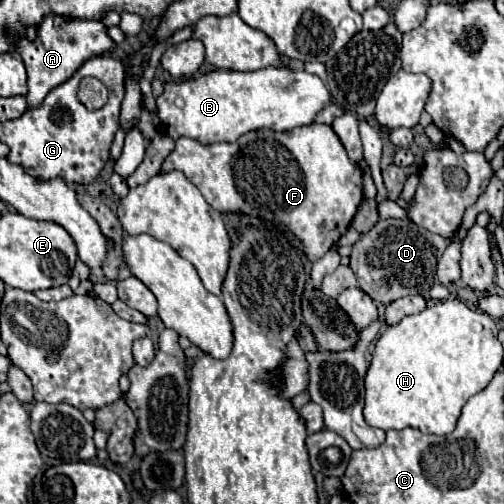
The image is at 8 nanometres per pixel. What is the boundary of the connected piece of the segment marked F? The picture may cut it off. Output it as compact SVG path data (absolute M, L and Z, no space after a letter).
M311 123L289 133L249 131L235 143L201 145L181 137L161 171L177 169L221 213L241 211L289 227L305 245L307 257L317 261L347 231L361 199L361 167L343 151L331 125Z

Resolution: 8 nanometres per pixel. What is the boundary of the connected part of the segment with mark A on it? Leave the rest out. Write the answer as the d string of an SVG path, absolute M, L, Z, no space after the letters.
M47 15L37 27L37 39L31 43L27 37L15 43L15 51L21 55L27 69L27 107L39 107L47 93L67 81L83 61L95 55L105 55L115 43L107 35L107 27L101 21L79 21L63 19L57 15Z

